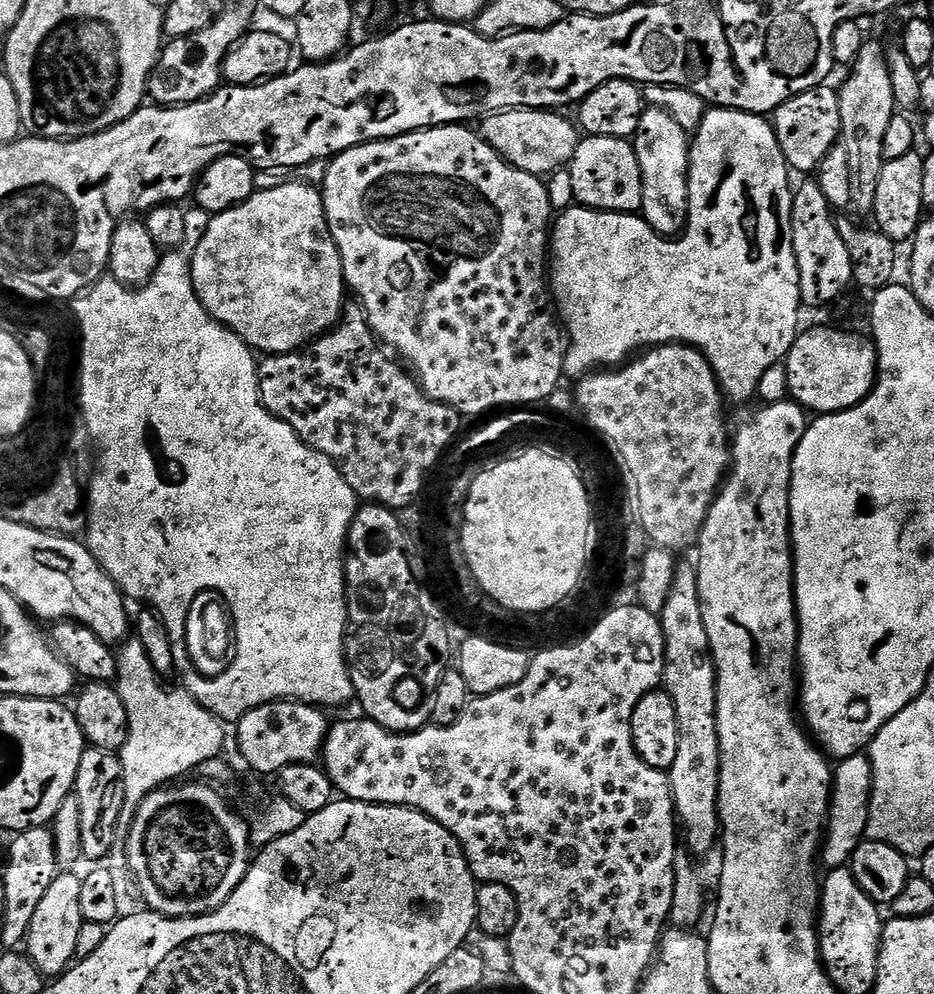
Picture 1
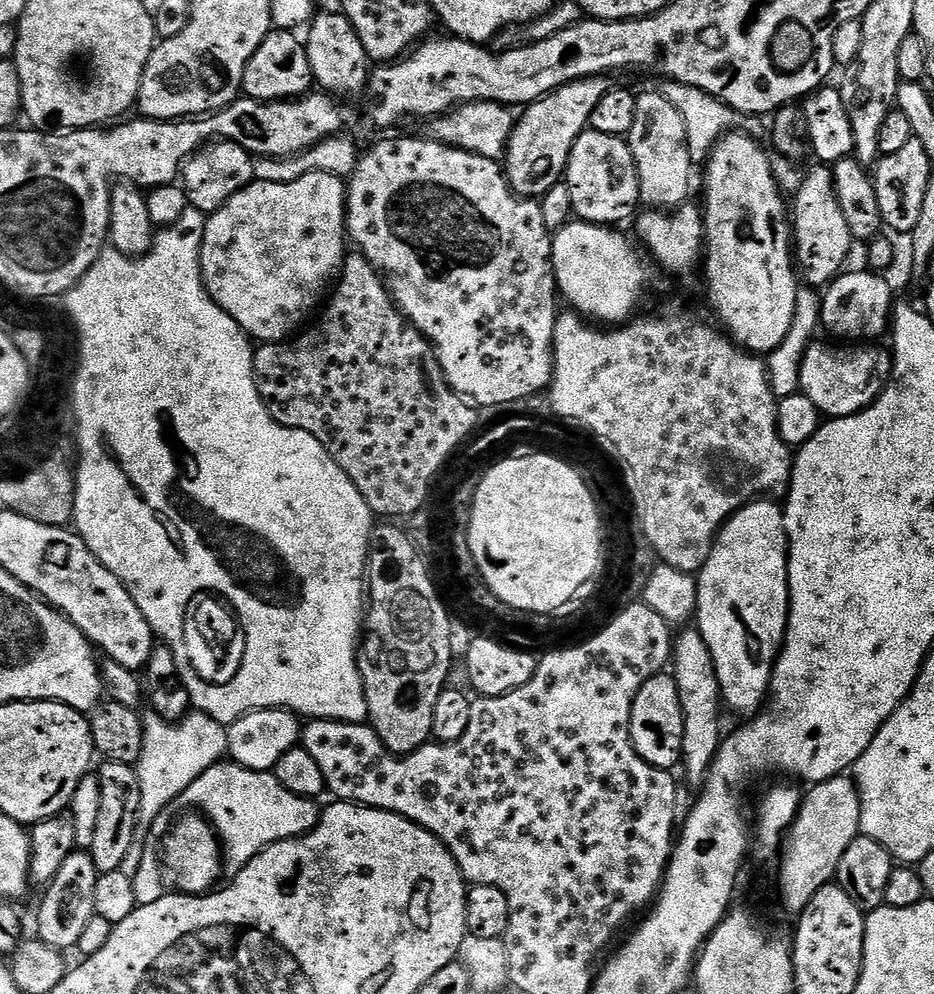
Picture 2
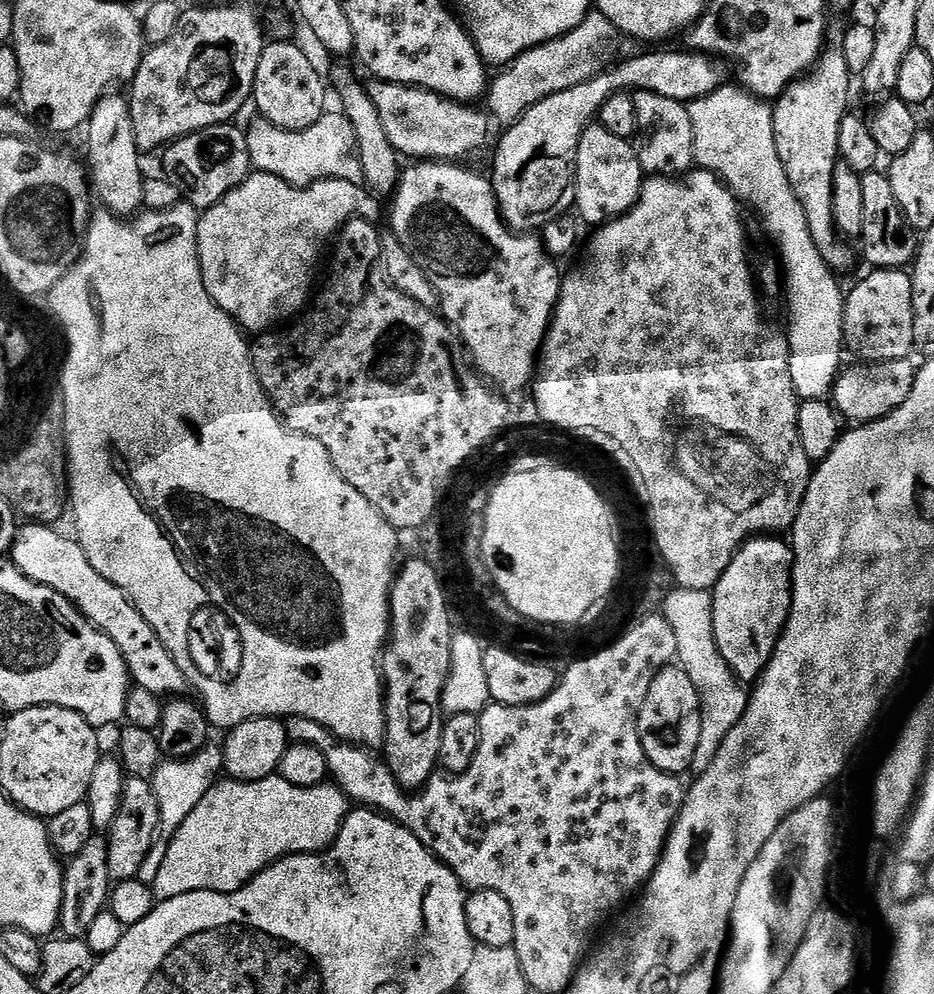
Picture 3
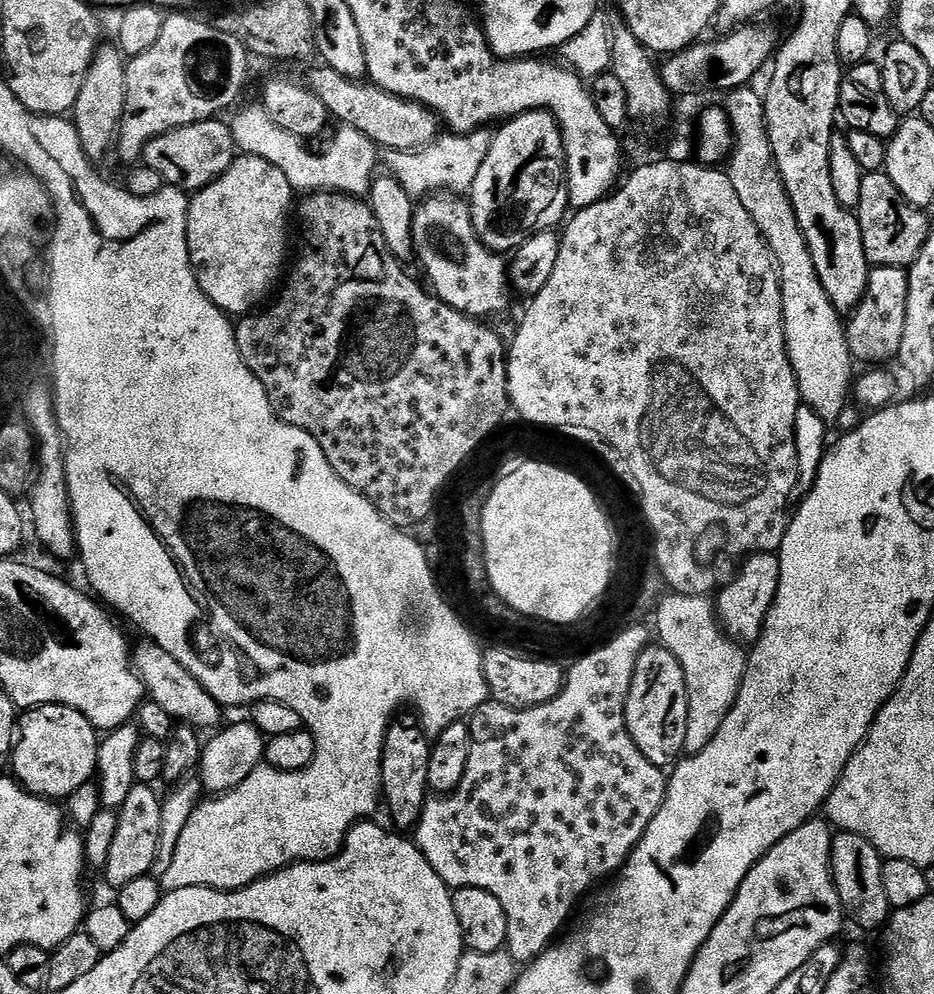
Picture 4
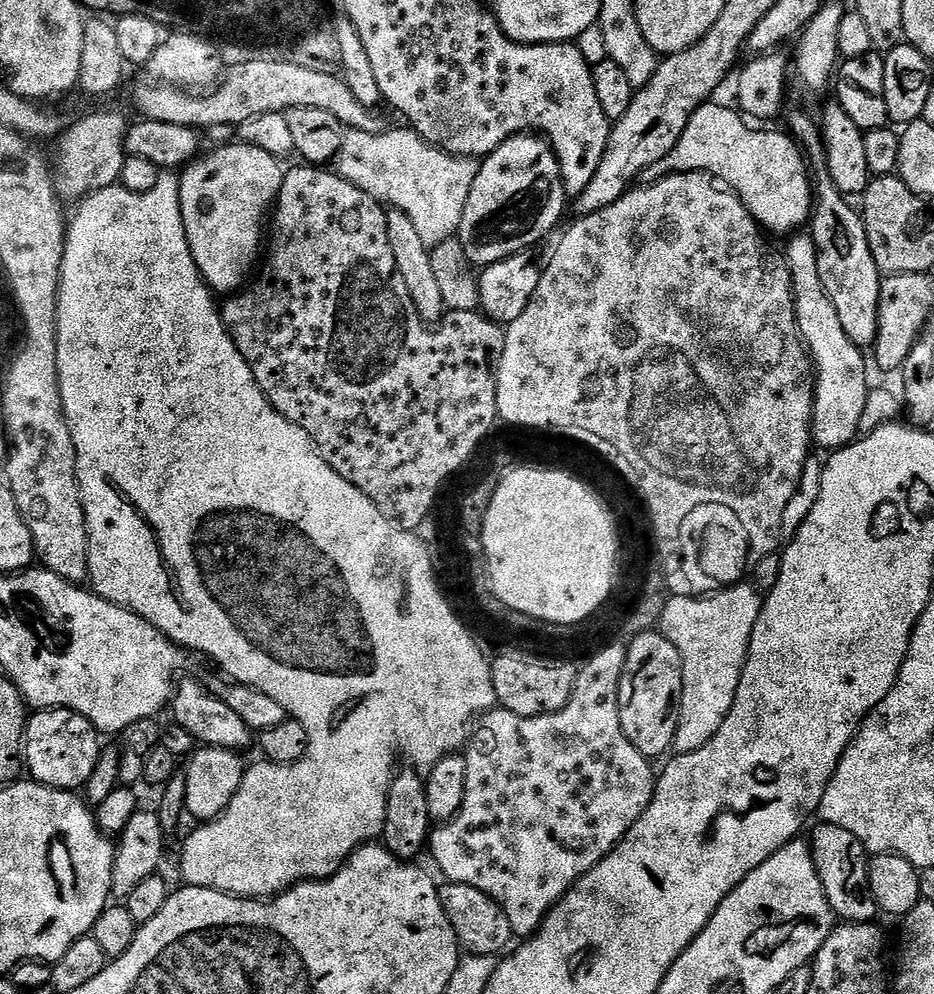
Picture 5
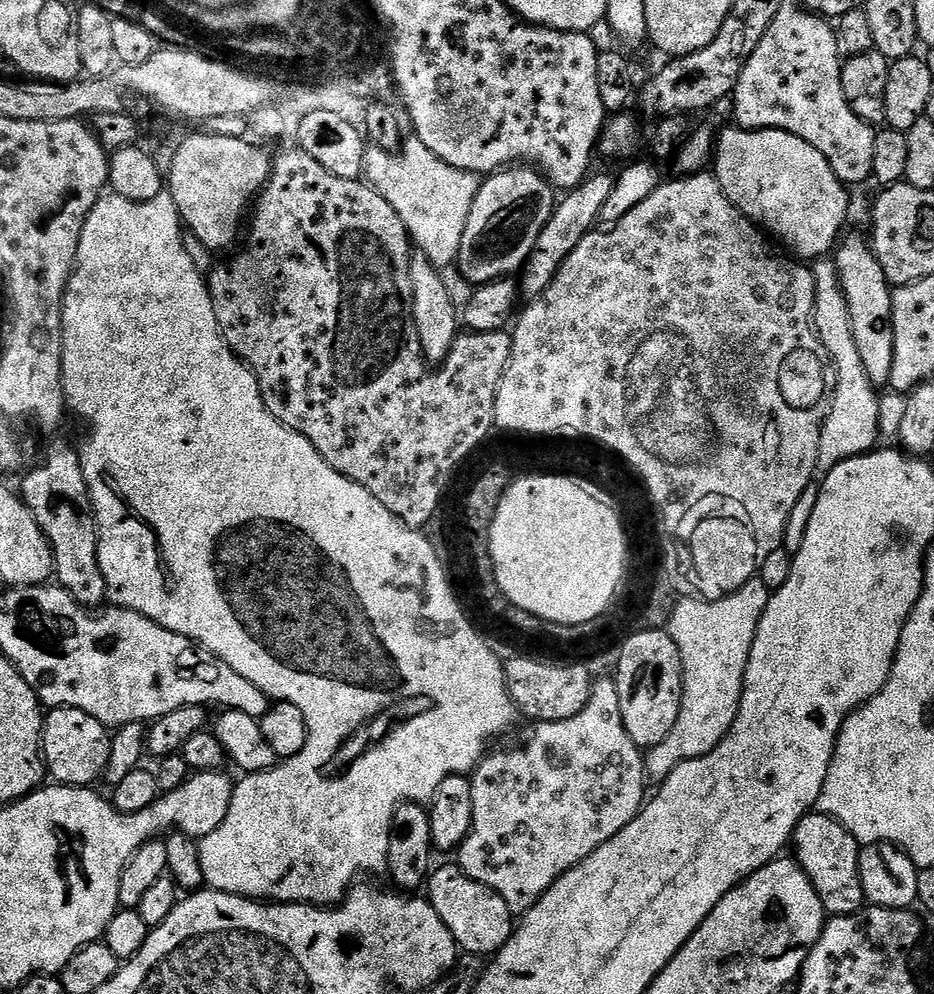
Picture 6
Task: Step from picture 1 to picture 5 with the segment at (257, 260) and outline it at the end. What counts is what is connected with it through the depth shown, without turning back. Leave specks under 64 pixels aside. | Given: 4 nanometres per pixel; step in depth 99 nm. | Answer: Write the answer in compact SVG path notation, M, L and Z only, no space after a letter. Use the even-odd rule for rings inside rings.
M233 142L211 151L179 173L182 222L200 277L213 293L232 294L253 275L252 263L256 251L261 251L266 221L282 190L285 169L280 168L277 157L253 144Z

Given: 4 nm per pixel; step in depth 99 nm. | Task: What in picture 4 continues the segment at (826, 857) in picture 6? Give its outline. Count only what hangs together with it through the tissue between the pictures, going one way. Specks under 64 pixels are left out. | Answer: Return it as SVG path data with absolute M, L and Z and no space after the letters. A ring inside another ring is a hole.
M837 831L832 837L832 881L838 890L847 919L860 928L872 932L887 925L894 909L886 898L886 886L882 882L885 857L866 838L853 832Z

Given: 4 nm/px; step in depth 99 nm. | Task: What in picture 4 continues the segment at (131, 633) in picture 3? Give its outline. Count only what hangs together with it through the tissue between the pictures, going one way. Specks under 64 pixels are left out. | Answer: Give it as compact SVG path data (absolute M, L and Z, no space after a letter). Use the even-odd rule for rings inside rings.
M144 638L141 641L137 648L135 645L131 658L136 675L144 683L147 699L162 706L162 710L166 710L166 714L170 714L173 721L180 724L189 724L197 730L219 729L222 724L220 721L222 708L216 703L216 699L192 677L190 670L186 670L182 662L178 662L178 658L174 658L174 654L166 654L166 650L162 650L162 646L158 646L153 640Z

